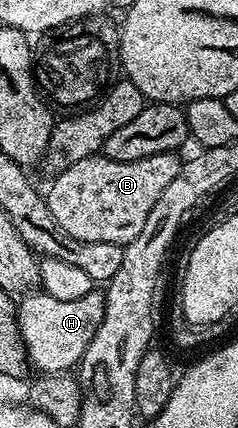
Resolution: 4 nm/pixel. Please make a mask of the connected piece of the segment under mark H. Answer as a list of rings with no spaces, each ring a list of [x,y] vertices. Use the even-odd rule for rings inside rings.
[[[96,287],[82,295],[82,299],[54,299],[45,291],[33,291],[21,296],[16,317],[29,362],[35,368],[37,365],[44,375],[75,370],[84,358],[86,347],[90,347],[90,339],[94,339],[94,331],[98,331],[103,314],[104,293]]]

